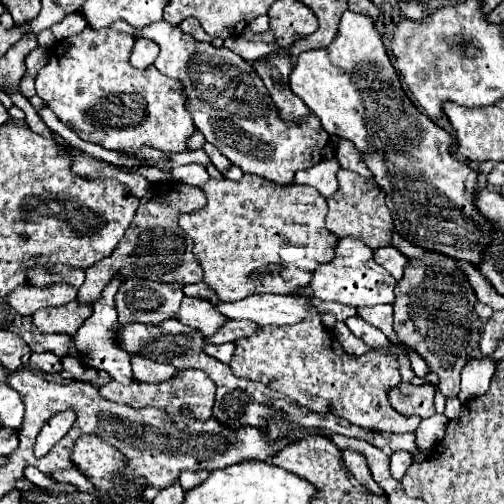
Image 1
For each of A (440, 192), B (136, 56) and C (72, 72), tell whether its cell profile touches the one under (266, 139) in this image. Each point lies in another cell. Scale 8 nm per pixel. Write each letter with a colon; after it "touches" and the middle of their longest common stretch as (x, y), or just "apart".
A: touches (320, 123)
B: touches (154, 43)
C: touches (184, 91)

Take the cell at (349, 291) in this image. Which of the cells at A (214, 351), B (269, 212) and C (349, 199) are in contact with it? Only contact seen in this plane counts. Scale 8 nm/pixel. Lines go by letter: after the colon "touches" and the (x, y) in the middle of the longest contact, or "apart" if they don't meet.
A: apart
B: touches (324, 263)
C: touches (359, 240)

